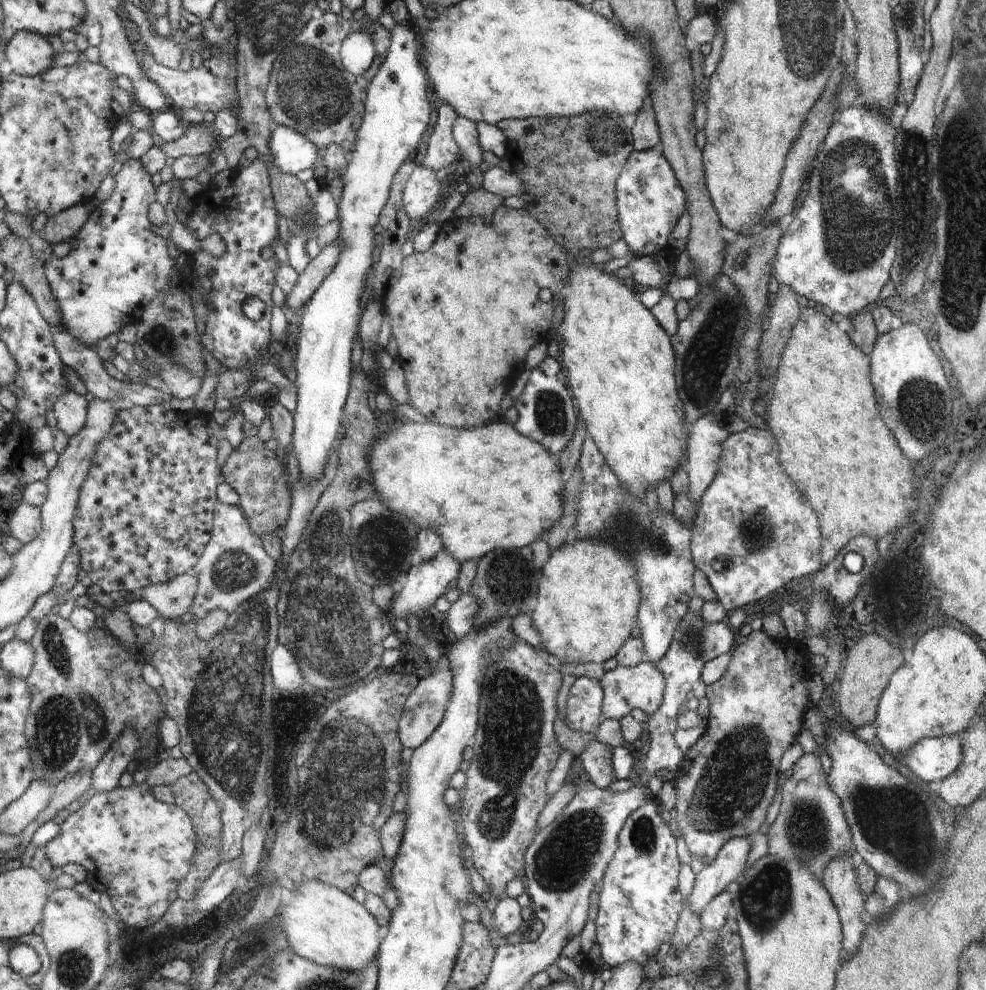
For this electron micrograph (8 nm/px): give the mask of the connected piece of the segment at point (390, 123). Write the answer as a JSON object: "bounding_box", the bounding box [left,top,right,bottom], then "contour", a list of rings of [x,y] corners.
{"bounding_box":[292,23,430,484],"contour":[[[395,23],[390,33],[390,46],[384,62],[380,65],[379,74],[371,79],[370,88],[367,90],[367,115],[363,126],[360,126],[358,140],[355,149],[349,152],[346,168],[342,170],[342,196],[338,204],[337,218],[340,220],[340,232],[338,232],[338,262],[332,268],[332,272],[324,278],[324,282],[310,298],[304,309],[299,313],[297,324],[300,330],[297,350],[294,351],[294,367],[292,378],[298,392],[298,403],[293,413],[293,452],[298,461],[300,480],[304,484],[314,484],[324,478],[324,473],[330,463],[330,448],[340,428],[340,416],[344,400],[348,395],[350,374],[352,373],[352,346],[358,334],[358,324],[362,324],[362,294],[366,294],[366,274],[372,267],[372,252],[374,252],[374,226],[378,224],[378,216],[384,204],[388,201],[393,177],[398,168],[404,164],[404,160],[410,156],[410,152],[418,146],[422,134],[428,128],[430,106],[426,98],[426,74],[420,64],[418,56],[418,42],[414,34],[410,34],[401,24]]]}

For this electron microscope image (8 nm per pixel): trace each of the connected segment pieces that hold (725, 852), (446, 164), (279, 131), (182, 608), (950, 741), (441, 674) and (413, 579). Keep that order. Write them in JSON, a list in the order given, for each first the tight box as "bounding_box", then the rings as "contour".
[{"bounding_box":[688,835,751,914],"contour":[[[750,835],[732,838],[719,851],[715,861],[710,862],[695,875],[694,890],[688,898],[688,904],[692,902],[690,906],[696,914],[703,914],[728,885],[736,883],[747,870],[746,862],[751,851],[751,843]]]},{"bounding_box":[421,103,459,172],"contour":[[[444,103],[438,108],[438,120],[432,136],[428,138],[428,148],[421,166],[431,167],[435,172],[457,166],[459,150],[452,136],[452,128],[458,118],[450,104]]]},{"bounding_box":[270,125,321,175],"contour":[[[277,125],[274,133],[271,135],[270,164],[274,164],[284,174],[296,175],[300,170],[310,169],[320,153],[321,149],[314,146],[306,135],[302,135],[286,126]]]},{"bounding_box":[136,571,199,620],"contour":[[[189,571],[169,582],[147,585],[136,593],[136,597],[146,600],[163,620],[174,620],[190,612],[198,588],[199,579]]]},{"bounding_box":[901,736,963,783],"contour":[[[962,736],[922,738],[901,761],[918,780],[926,783],[951,776],[963,763]]]},{"bounding_box":[399,668,454,750],"contour":[[[450,668],[434,672],[419,680],[419,684],[406,701],[406,712],[399,722],[399,739],[403,740],[404,748],[414,750],[421,746],[432,735],[432,732],[442,723],[448,700],[454,688],[454,676]]]},{"bounding_box":[392,550,460,620],"contour":[[[444,550],[428,562],[415,562],[403,576],[404,588],[392,600],[393,618],[407,620],[408,614],[430,608],[446,592],[448,584],[459,578],[458,572],[460,562]]]}]

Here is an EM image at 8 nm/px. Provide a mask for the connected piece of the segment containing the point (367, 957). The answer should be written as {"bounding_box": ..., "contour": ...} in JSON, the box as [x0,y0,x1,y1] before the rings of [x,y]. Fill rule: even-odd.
{"bounding_box":[282,879,382,972],"contour":[[[307,879],[297,890],[290,892],[290,896],[282,920],[288,934],[288,948],[292,948],[297,956],[322,966],[336,966],[340,972],[360,972],[376,960],[382,944],[377,936],[379,926],[363,904],[354,900],[352,894],[324,881]]]}

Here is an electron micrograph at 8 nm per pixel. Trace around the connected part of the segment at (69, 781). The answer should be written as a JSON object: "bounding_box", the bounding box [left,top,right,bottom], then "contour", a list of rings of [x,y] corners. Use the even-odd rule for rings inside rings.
{"bounding_box":[38,773,92,824],"contour":[[[92,773],[86,774],[76,774],[72,778],[66,778],[64,782],[56,788],[54,800],[52,804],[40,814],[38,820],[45,824],[49,821],[52,821],[59,812],[67,809],[72,802],[76,802],[79,797],[82,797],[83,794],[86,794],[92,785]]]}

